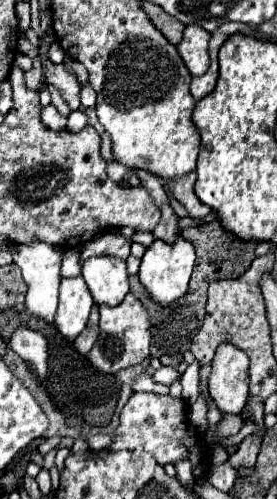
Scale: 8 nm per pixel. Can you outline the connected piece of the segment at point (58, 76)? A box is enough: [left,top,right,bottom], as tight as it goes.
[46,61,80,111]

